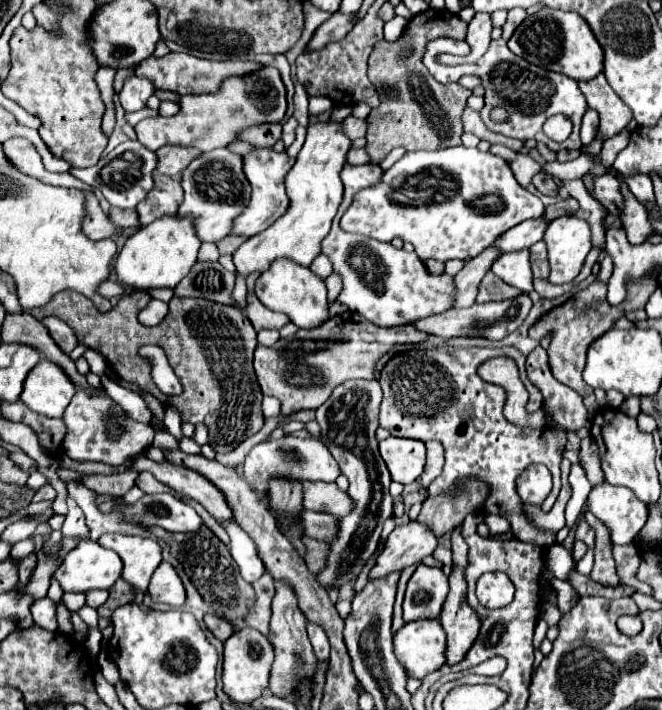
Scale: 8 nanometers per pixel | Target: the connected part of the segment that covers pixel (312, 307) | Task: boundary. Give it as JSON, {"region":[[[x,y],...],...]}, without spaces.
{"region":[[[289,258],[275,260],[269,266],[269,270],[265,270],[257,278],[255,294],[269,310],[287,314],[297,328],[317,328],[317,324],[323,324],[329,318],[329,300],[327,300],[325,282],[319,276],[315,276],[309,268]]]}

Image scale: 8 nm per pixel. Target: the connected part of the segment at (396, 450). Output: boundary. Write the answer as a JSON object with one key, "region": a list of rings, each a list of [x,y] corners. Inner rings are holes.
{"region":[[[389,436],[379,446],[393,481],[406,485],[421,476],[425,466],[425,444],[421,440]]]}

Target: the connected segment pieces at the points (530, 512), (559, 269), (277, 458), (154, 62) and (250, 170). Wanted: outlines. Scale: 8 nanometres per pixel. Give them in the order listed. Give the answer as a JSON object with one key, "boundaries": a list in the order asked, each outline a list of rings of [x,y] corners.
{"boundaries":[[[[563,460],[560,466],[561,491],[551,512],[545,514],[545,512],[541,510],[541,506],[523,504],[525,516],[529,516],[529,520],[533,520],[533,526],[535,526],[535,528],[541,528],[543,532],[553,532],[553,534],[557,534],[557,532],[565,526],[565,504],[567,504],[569,498],[571,498],[571,484],[569,484],[569,480],[567,480],[569,468],[571,468],[571,462],[569,462],[569,460]]],[[[561,216],[549,222],[545,232],[545,244],[549,248],[551,284],[567,284],[581,272],[583,262],[591,250],[589,222],[577,216]]],[[[285,436],[283,440],[269,440],[257,444],[249,456],[243,462],[243,476],[245,480],[257,490],[259,498],[263,500],[263,492],[267,492],[267,482],[273,476],[285,476],[285,478],[295,478],[295,480],[323,480],[323,482],[335,482],[339,476],[339,466],[325,448],[325,444],[317,438],[295,438],[295,436]]],[[[169,52],[163,58],[155,58],[149,56],[147,60],[143,60],[141,64],[135,66],[135,74],[149,78],[155,88],[161,90],[169,90],[169,92],[177,92],[179,96],[185,94],[209,94],[209,92],[217,92],[223,78],[231,76],[231,74],[249,74],[253,70],[257,70],[261,64],[257,62],[245,62],[245,60],[227,60],[227,62],[215,62],[215,60],[203,60],[191,54],[175,54]]],[[[255,148],[251,154],[243,158],[243,164],[245,164],[245,176],[253,186],[253,194],[243,214],[235,220],[231,234],[255,236],[265,228],[269,228],[279,216],[285,214],[285,208],[289,206],[289,196],[285,192],[285,174],[295,164],[295,160],[289,158],[287,154],[273,152],[271,148]]]]}

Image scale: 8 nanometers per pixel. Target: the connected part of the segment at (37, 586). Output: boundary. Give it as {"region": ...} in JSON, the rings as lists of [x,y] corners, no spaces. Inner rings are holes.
{"region":[[[41,552],[37,556],[39,556],[39,564],[37,564],[37,568],[35,568],[35,572],[33,572],[33,576],[31,576],[31,580],[29,580],[29,584],[25,586],[23,592],[29,592],[35,598],[45,598],[47,588],[49,588],[49,576],[59,562],[45,558]]]}

